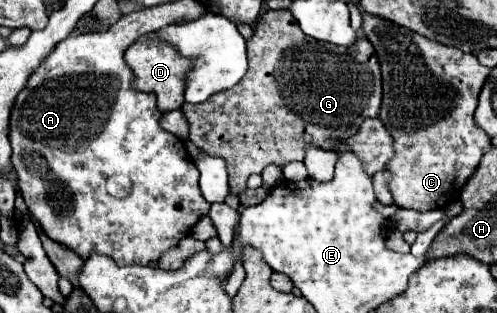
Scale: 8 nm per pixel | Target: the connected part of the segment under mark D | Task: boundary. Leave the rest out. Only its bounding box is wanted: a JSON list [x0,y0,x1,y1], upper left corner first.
[124,41,189,113]

